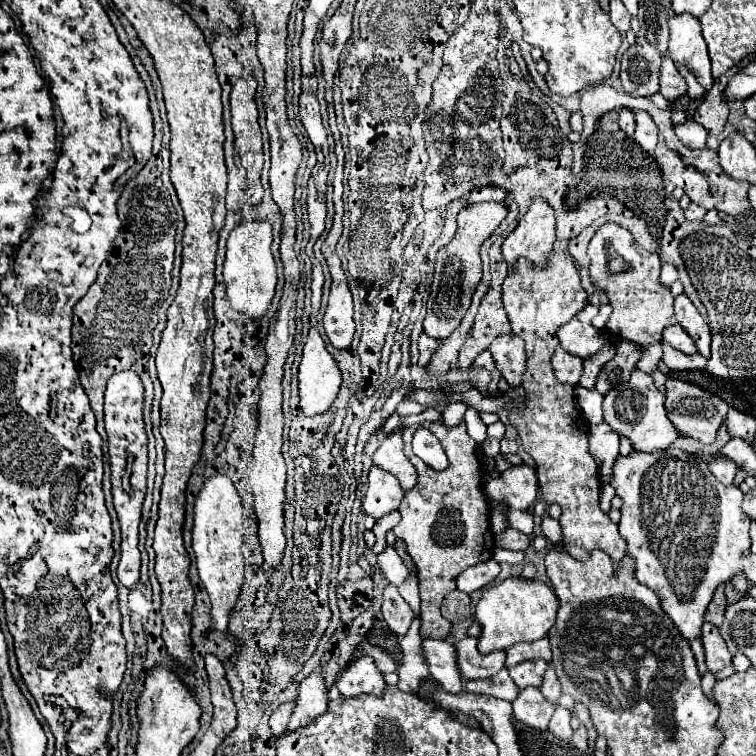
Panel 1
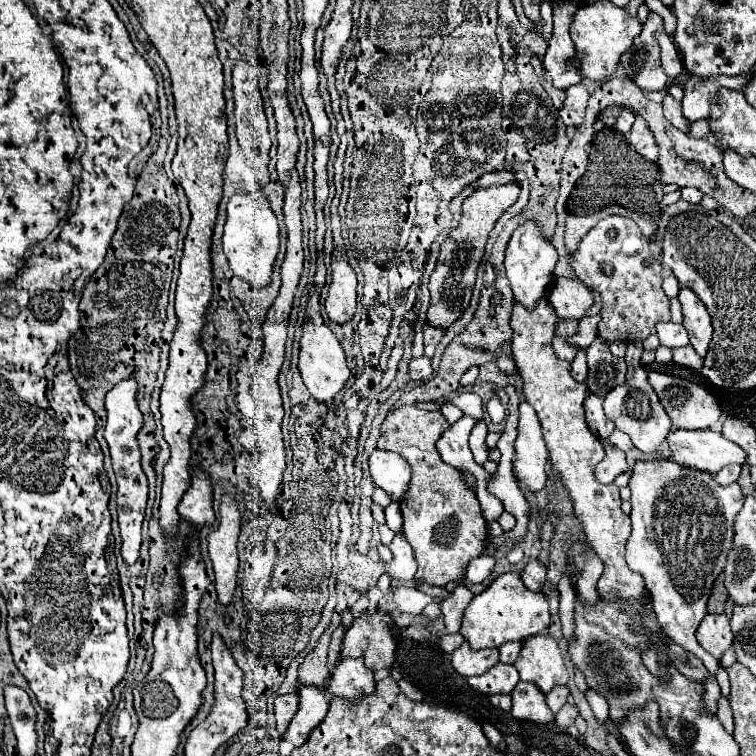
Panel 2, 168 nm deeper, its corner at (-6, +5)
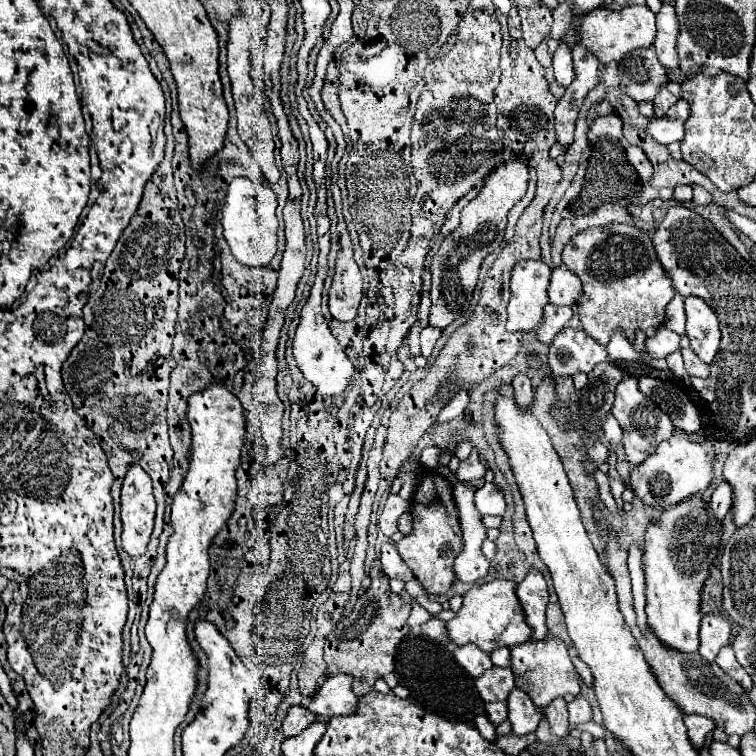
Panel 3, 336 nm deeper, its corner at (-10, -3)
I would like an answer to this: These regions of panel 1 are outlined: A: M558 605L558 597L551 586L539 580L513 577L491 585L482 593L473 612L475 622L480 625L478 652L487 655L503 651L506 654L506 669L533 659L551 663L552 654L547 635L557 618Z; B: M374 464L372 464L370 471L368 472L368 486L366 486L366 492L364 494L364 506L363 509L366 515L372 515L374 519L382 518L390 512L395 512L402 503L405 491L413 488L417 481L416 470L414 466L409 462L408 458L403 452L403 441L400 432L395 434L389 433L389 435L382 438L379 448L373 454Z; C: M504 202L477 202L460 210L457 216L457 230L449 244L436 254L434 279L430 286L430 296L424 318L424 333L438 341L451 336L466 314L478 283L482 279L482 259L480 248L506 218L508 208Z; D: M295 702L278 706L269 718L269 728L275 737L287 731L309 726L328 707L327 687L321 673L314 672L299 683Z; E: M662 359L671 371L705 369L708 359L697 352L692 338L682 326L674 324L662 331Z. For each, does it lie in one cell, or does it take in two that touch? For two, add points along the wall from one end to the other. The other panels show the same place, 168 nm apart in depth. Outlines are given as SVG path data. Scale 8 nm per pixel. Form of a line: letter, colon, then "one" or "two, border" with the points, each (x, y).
A: two, border (546, 637), (534, 641), (517, 642), (502, 650)
B: two, border (374, 463), (379, 464), (390, 472), (404, 491)
C: one
D: two, border (295, 702), (293, 711), (287, 721), (287, 730)
E: two, border (662, 343), (672, 345), (684, 353), (696, 352)

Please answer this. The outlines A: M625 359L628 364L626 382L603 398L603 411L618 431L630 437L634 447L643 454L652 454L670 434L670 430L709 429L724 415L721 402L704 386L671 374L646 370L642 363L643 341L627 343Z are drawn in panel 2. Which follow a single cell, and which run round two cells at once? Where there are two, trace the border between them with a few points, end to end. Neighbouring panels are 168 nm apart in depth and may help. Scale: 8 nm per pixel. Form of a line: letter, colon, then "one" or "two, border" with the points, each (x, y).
A: two, border (648, 370), (647, 380), (670, 421), (671, 429)

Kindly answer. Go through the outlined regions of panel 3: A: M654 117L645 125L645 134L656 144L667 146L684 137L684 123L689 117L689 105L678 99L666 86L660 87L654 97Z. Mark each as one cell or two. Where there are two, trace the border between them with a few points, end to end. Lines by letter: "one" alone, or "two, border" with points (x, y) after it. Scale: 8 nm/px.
A: two, border (678, 100), (663, 115), (654, 117)

